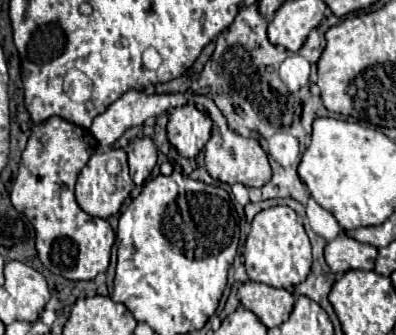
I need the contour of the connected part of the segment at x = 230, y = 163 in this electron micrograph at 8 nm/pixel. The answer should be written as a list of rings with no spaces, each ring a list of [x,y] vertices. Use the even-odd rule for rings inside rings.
[[[211,100],[207,104],[207,108],[204,105],[196,104],[195,106],[199,110],[205,109],[205,112],[211,114],[211,118],[213,118],[213,136],[205,146],[205,168],[211,174],[211,178],[225,182],[229,186],[237,184],[237,182],[243,186],[249,186],[249,188],[259,188],[259,186],[267,184],[271,180],[271,166],[269,166],[267,154],[263,152],[261,144],[255,138],[243,138],[241,134],[231,130],[227,126],[225,116],[219,112],[217,106],[211,104]]]

